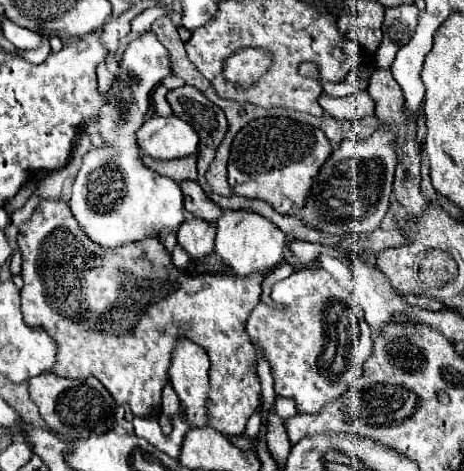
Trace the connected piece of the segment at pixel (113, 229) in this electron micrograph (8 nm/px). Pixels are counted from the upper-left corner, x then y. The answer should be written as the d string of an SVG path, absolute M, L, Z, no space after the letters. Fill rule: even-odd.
M149 31L127 45L123 61L119 63L117 81L109 97L105 97L105 109L101 109L97 117L97 129L109 143L109 149L93 149L83 157L69 207L83 233L101 247L117 249L129 243L139 245L149 237L161 239L161 235L179 229L185 221L181 187L143 167L135 143L135 131L151 107L151 93L167 75L171 75L169 53ZM97 211L101 211L101 219L97 219Z

